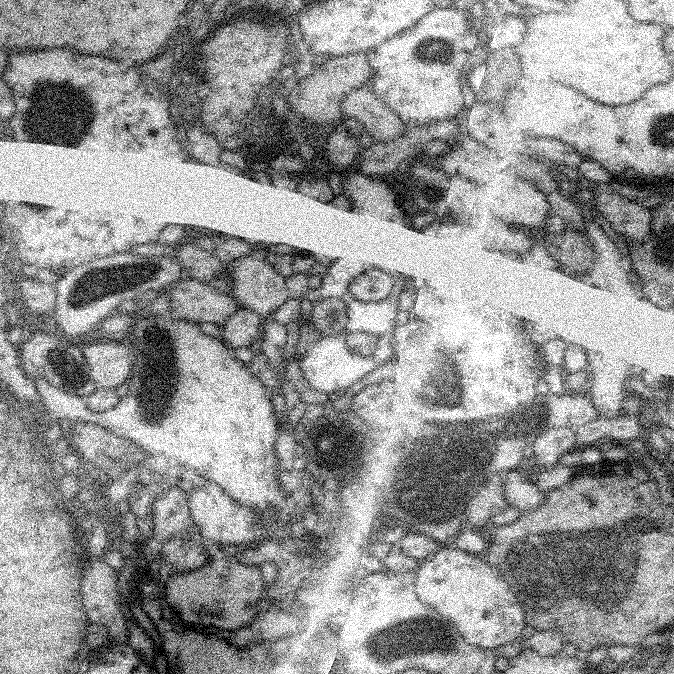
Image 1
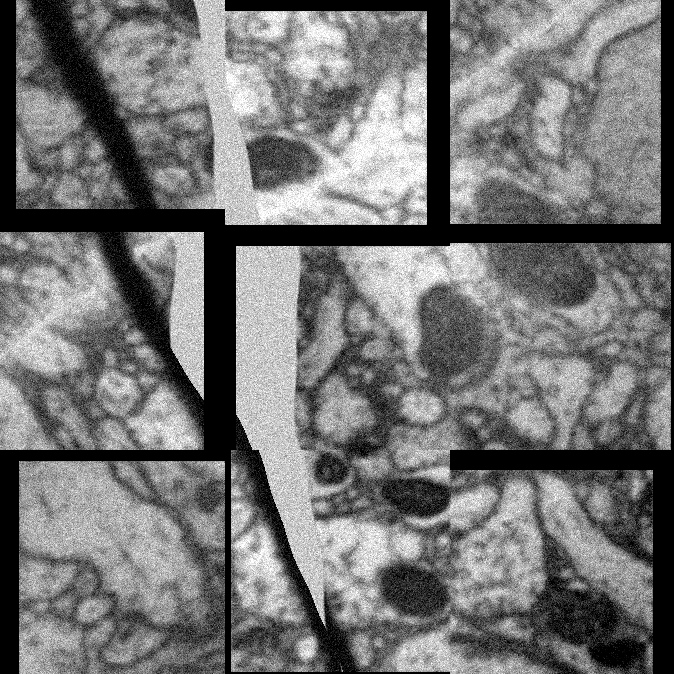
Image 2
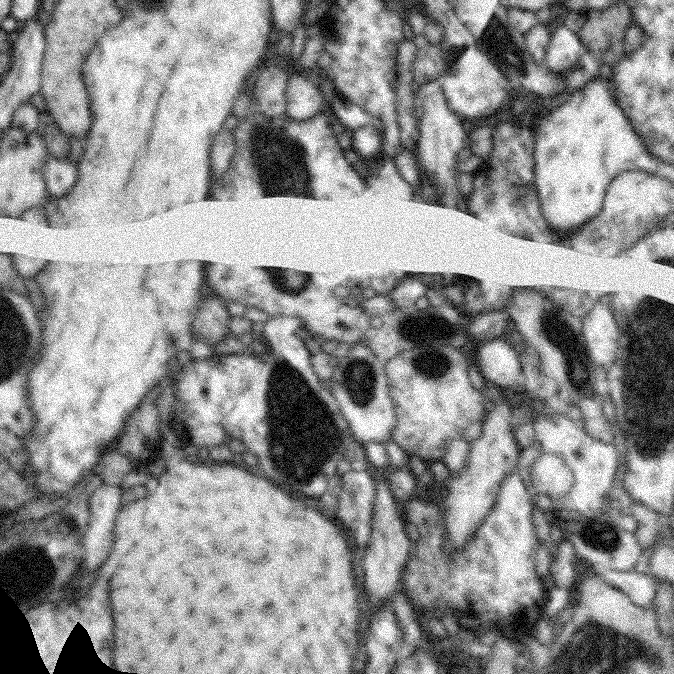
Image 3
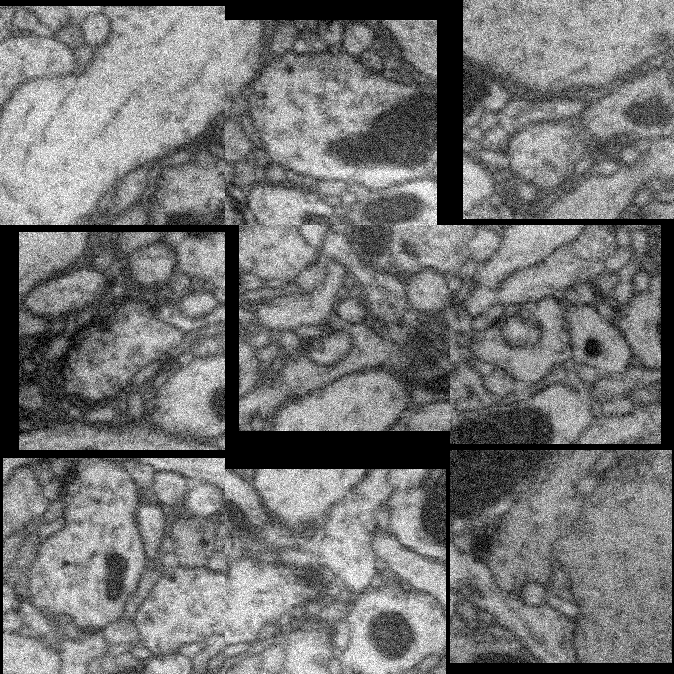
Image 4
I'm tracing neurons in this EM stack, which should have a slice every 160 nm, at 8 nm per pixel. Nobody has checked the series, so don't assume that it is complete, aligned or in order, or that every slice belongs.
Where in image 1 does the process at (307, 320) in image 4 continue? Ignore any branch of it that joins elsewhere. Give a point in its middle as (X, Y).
(258, 288)

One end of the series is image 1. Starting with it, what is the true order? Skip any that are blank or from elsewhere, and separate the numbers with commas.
1, 2, 4, 3

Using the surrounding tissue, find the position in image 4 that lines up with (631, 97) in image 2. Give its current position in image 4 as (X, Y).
(605, 601)

